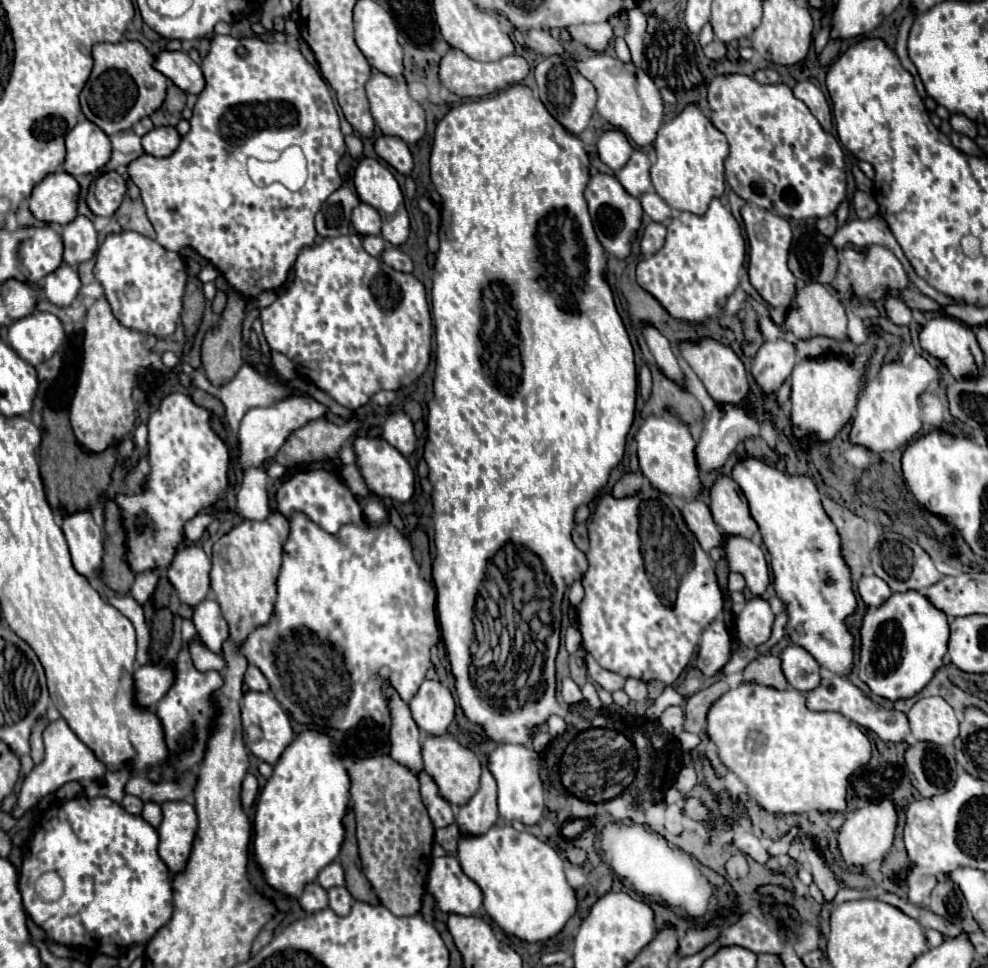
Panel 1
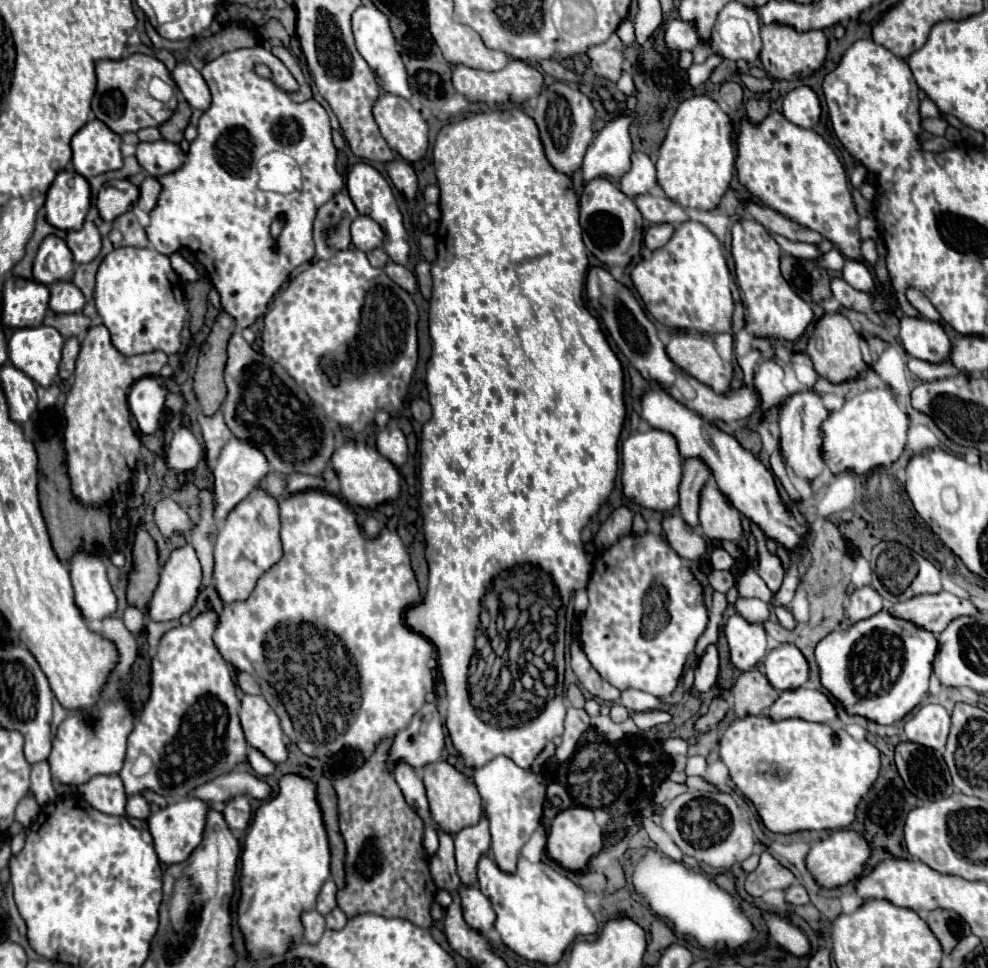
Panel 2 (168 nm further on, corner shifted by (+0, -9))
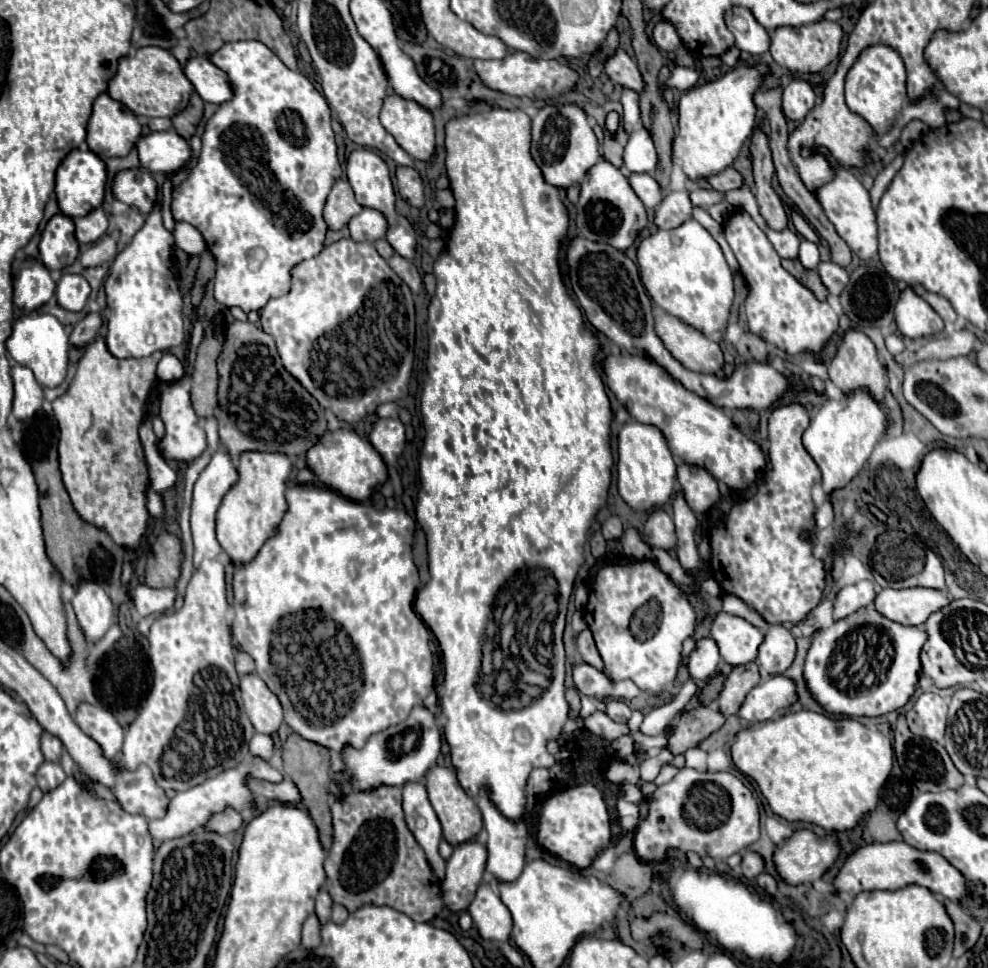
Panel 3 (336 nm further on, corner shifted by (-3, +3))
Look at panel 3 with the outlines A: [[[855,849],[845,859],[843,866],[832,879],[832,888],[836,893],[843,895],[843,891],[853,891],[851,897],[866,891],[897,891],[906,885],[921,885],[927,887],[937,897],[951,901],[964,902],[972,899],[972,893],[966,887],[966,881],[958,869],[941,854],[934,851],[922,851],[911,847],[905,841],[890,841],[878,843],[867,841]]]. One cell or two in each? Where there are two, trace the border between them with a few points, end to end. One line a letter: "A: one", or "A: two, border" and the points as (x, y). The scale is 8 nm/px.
A: one

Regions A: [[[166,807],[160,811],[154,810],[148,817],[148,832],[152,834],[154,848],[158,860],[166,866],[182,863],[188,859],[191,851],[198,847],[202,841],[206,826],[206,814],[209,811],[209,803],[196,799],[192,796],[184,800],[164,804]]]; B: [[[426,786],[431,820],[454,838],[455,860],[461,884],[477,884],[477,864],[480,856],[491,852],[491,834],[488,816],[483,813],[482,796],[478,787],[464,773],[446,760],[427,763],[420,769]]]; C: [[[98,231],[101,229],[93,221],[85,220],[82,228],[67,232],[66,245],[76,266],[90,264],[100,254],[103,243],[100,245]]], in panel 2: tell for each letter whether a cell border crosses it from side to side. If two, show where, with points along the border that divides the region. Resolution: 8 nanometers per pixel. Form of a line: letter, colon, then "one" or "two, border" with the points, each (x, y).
A: one
B: two, border (482, 811), (476, 822), (470, 826), (464, 826), (452, 835)
C: one

